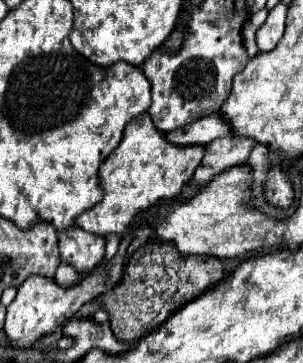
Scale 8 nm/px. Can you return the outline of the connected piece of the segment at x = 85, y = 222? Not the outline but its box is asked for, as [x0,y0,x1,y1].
[74,112,206,236]

